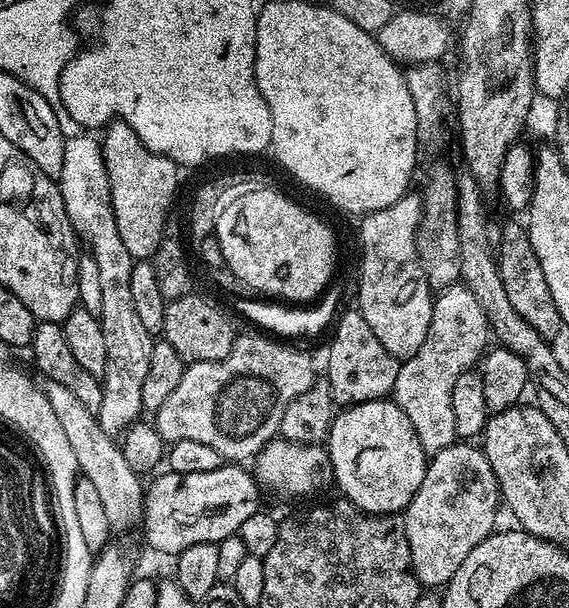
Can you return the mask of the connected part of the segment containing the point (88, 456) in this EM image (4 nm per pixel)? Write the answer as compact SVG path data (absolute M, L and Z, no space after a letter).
M47 380L42 385L42 390L47 395L49 406L53 406L53 414L57 414L57 420L61 422L65 435L69 437L69 446L72 447L77 456L77 466L82 476L89 478L89 482L93 482L93 487L97 489L101 503L105 505L105 514L109 518L112 527L119 528L130 522L131 515L142 507L143 497L145 495L145 484L140 473L133 470L133 466L129 466L129 462L125 462L125 454L122 447L117 443L116 437L110 432L101 430L99 425L99 417L94 412L85 410L85 406L77 397L74 396L65 386L60 386L58 382Z

